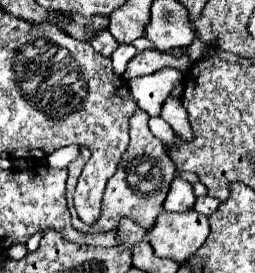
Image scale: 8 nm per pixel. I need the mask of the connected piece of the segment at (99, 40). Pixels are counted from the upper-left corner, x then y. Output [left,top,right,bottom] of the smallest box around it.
[89,31,119,57]

